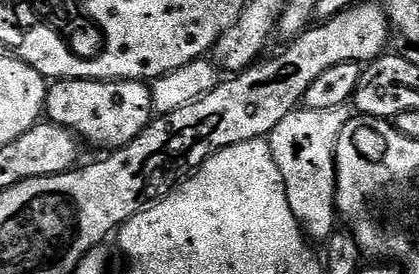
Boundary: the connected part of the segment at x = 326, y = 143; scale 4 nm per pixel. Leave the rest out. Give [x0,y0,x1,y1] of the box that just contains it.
[268,102,356,240]

